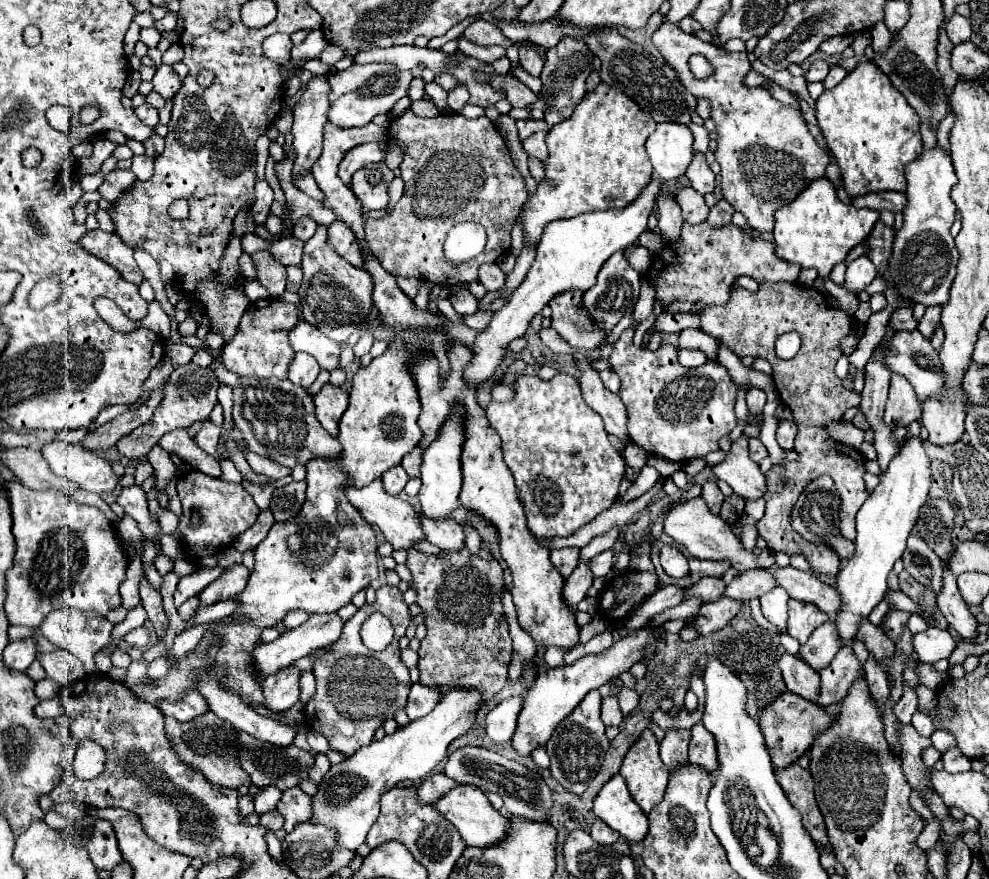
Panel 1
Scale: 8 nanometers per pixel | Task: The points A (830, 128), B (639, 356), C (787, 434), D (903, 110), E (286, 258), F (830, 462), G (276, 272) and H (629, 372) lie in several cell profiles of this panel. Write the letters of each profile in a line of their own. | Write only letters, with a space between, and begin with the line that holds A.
A D
B H
C
E
F
G

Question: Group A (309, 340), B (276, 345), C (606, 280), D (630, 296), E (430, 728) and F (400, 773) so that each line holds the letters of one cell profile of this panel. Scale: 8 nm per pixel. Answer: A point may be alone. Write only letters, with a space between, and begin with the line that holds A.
A
B
C D
E F

